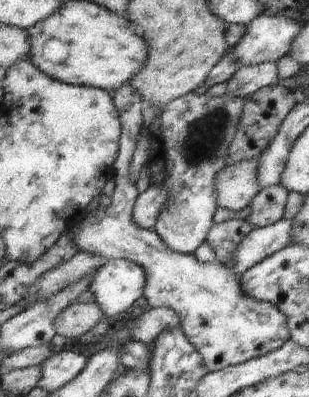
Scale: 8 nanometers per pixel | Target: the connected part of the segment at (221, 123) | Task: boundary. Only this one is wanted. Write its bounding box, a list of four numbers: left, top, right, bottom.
[141,92,247,254]

